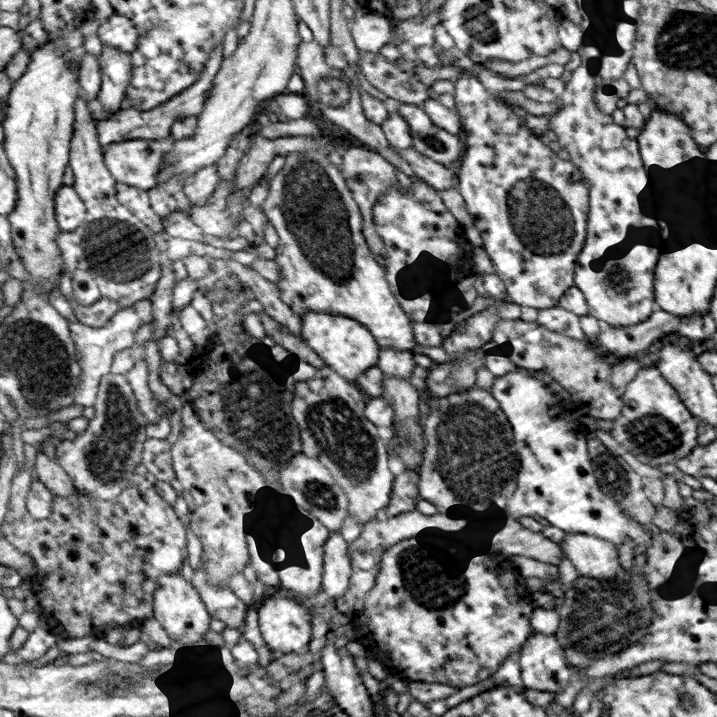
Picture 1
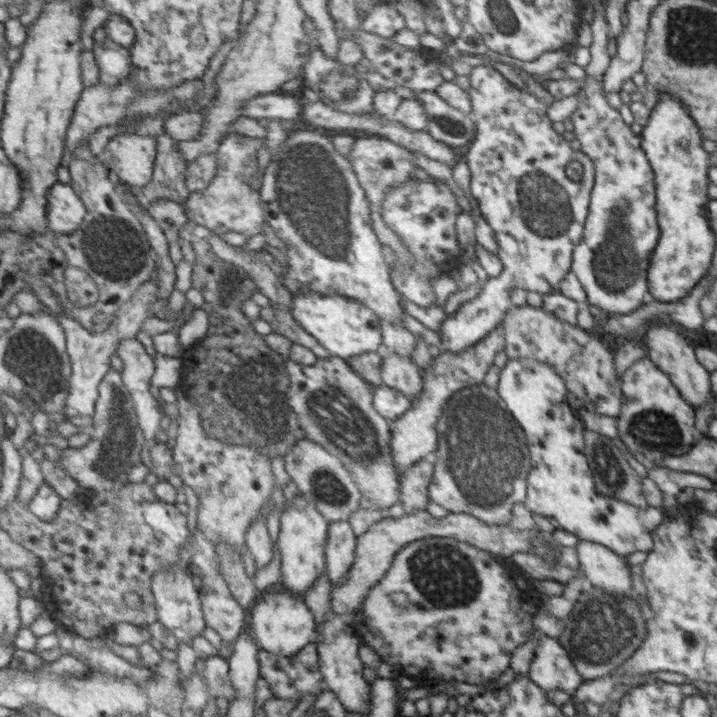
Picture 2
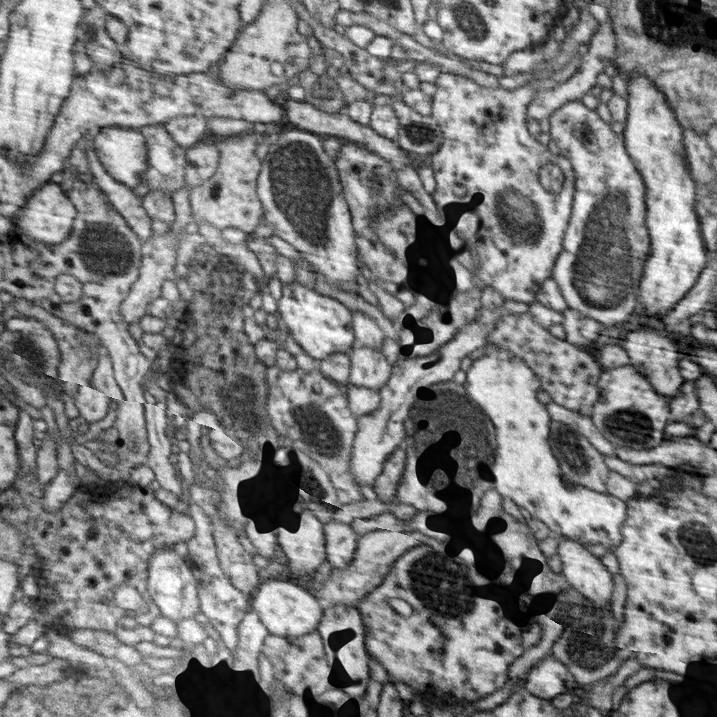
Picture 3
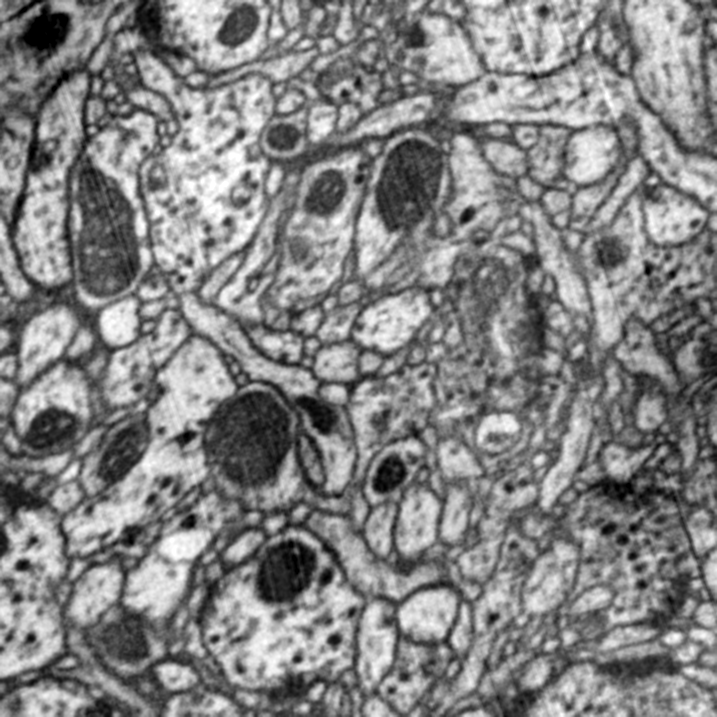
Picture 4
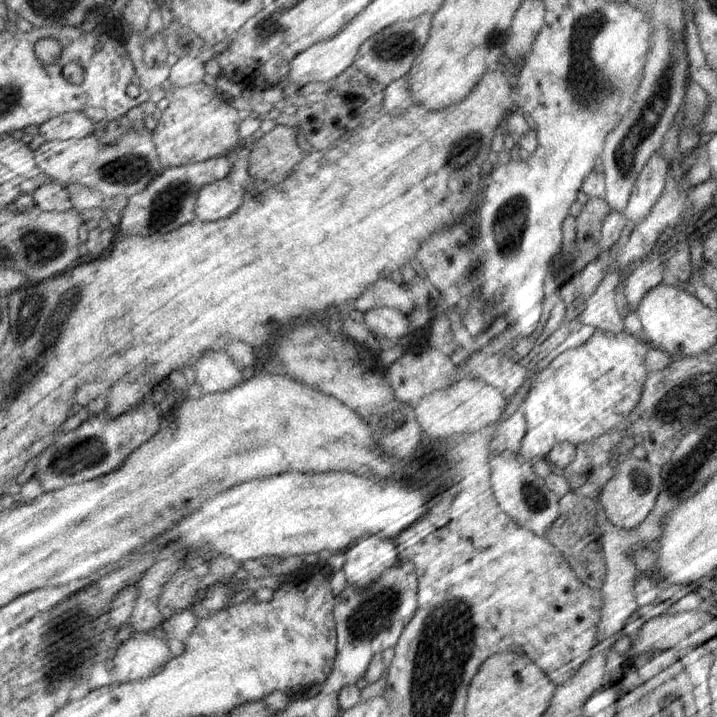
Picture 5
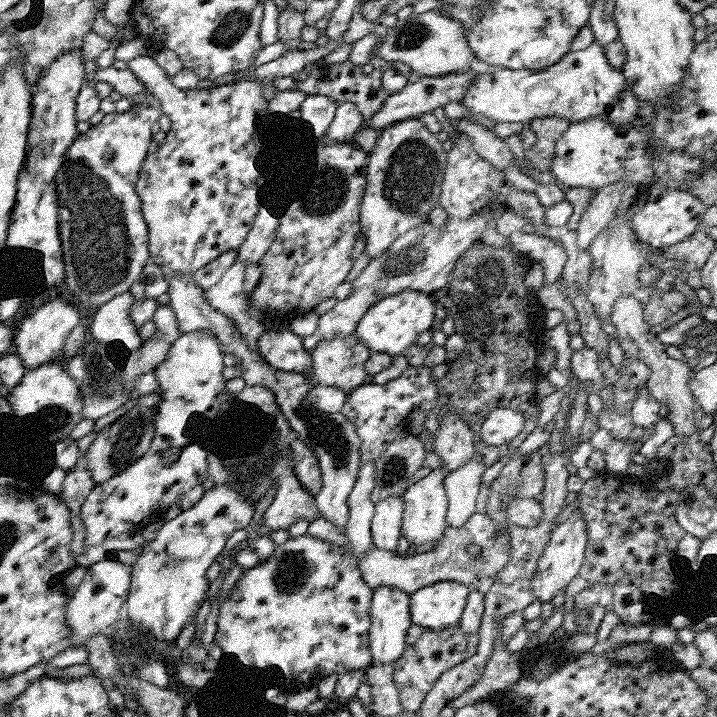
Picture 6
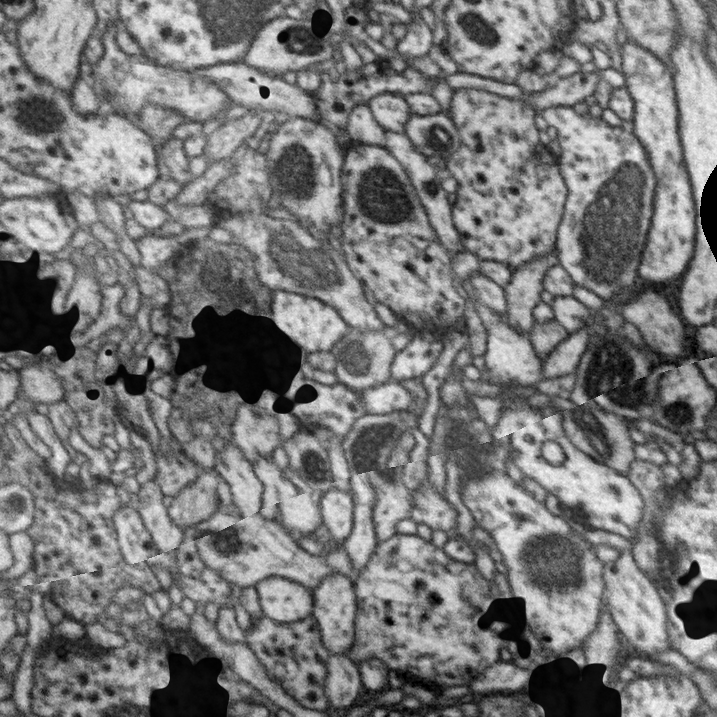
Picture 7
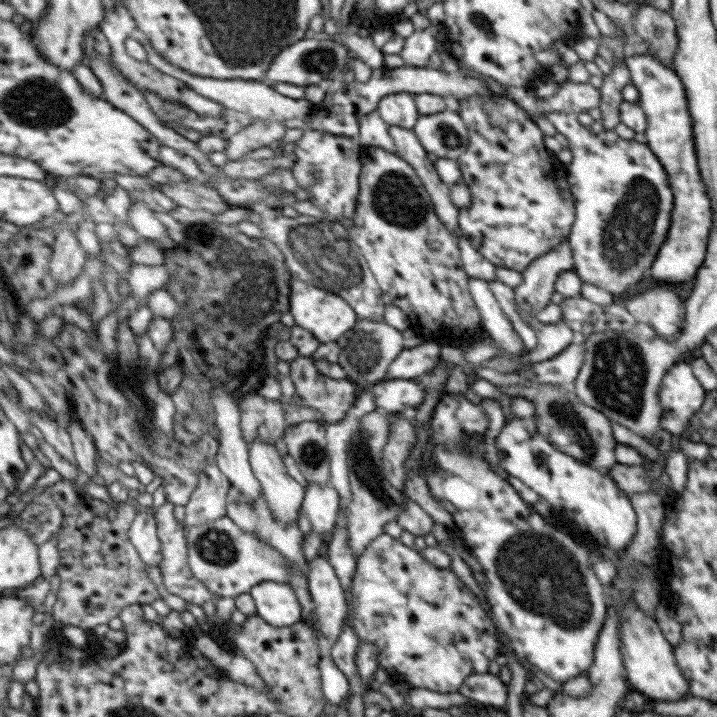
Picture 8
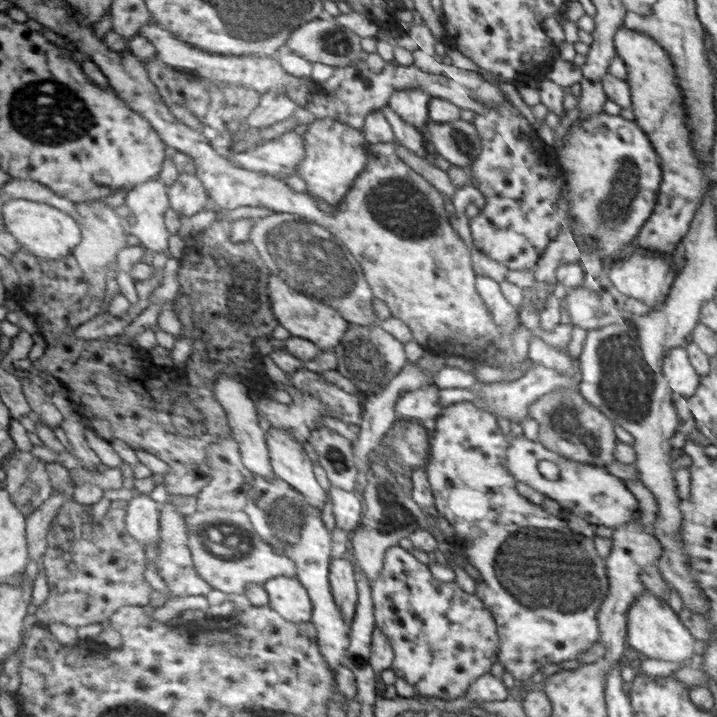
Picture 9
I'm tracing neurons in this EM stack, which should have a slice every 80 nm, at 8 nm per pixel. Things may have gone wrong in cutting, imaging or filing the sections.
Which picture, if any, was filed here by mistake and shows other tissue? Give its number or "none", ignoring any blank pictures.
5

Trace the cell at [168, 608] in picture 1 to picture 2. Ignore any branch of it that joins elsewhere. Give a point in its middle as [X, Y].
[180, 608]

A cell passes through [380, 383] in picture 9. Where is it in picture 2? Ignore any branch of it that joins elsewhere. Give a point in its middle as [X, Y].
[401, 373]

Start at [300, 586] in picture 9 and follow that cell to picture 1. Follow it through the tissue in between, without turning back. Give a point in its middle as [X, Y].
[286, 625]

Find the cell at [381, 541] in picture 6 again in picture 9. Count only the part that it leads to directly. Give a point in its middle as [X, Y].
[348, 508]

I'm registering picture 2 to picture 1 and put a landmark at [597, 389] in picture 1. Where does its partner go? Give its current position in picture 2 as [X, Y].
[596, 385]

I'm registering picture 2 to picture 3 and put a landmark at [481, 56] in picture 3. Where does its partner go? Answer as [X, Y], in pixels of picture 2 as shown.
[514, 53]

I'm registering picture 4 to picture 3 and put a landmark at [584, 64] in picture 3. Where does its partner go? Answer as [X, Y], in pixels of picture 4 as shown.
[126, 73]

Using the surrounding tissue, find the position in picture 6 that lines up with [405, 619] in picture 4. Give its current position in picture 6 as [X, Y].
[414, 613]

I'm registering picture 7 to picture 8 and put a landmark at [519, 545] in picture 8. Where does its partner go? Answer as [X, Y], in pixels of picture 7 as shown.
[530, 536]

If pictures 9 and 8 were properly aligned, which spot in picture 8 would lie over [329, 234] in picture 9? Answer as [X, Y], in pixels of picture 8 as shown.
[341, 232]

